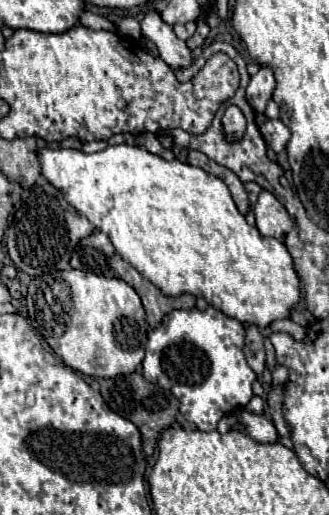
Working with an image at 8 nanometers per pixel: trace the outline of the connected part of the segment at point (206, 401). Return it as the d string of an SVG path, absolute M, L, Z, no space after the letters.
M214 306L166 314L162 324L148 336L142 374L146 380L170 390L180 400L180 414L204 432L216 430L222 416L244 408L254 396L252 382L256 380L244 358L244 326Z

